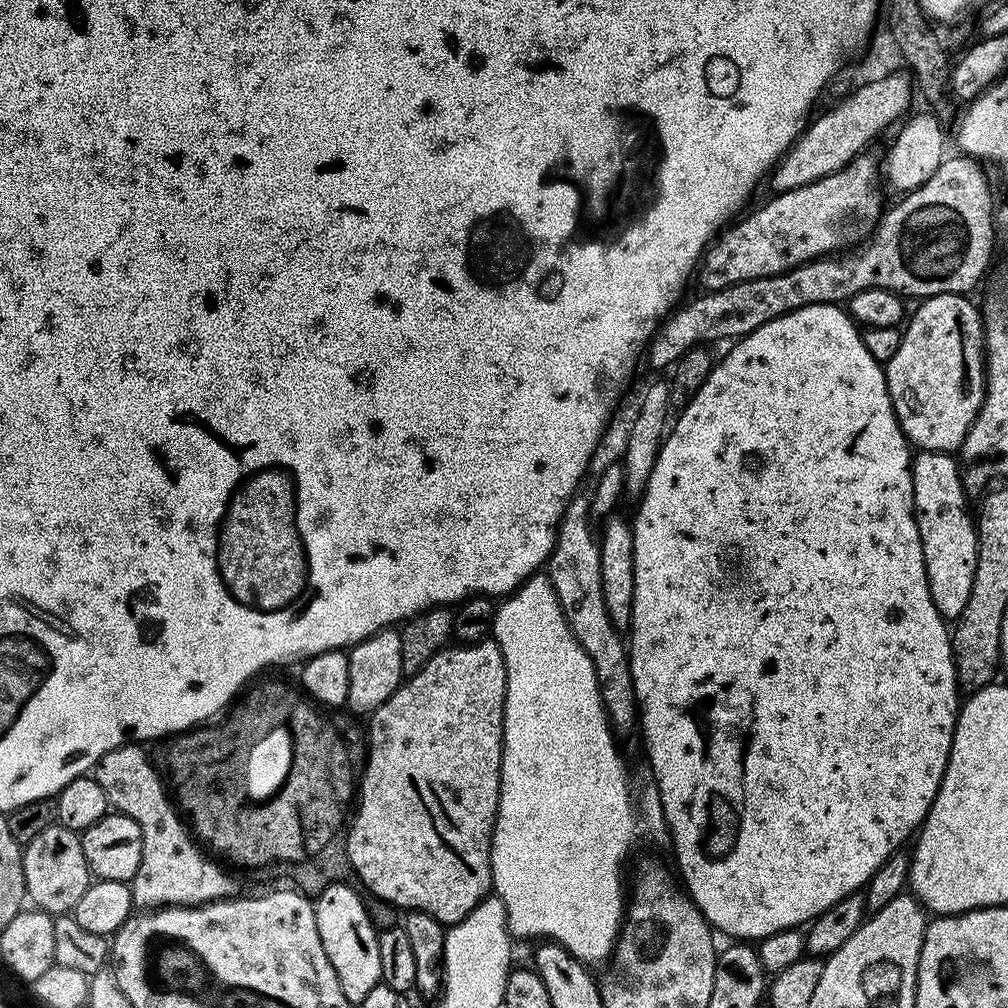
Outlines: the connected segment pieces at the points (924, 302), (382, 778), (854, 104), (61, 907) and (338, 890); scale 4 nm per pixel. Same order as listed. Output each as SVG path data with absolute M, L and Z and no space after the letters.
M955 292L954 294L938 294L937 296L929 296L921 299L920 304L916 308L916 313L907 321L908 329L905 327L902 332L902 339L898 346L898 354L894 354L894 358L886 361L884 368L884 377L888 383L888 393L892 399L892 409L896 415L896 420L900 423L900 429L904 431L904 437L907 438L909 445L913 449L923 450L925 452L946 452L949 454L959 453L962 442L966 438L966 434L970 430L970 426L974 422L974 418L978 414L978 410L984 401L986 391L986 361L984 358L984 322L982 312L979 307L976 308L968 301L967 295Z
M485 638L456 647L460 648L449 647L437 652L428 664L423 664L417 672L411 673L381 708L371 713L372 725L368 728L368 765L364 768L364 777L361 780L359 777L358 780L360 813L357 814L352 829L351 824L347 829L349 832L348 840L346 839L355 879L361 880L369 888L367 891L371 895L400 910L430 914L439 924L445 926L457 924L462 918L466 918L481 900L493 891L490 837L496 827L496 813L500 807L500 761L504 759L504 703L508 685L504 655L495 639Z
M899 74L881 75L877 80L854 89L846 100L830 112L824 112L820 117L817 115L797 136L796 143L780 157L779 164L770 173L770 181L777 193L792 192L795 188L818 182L818 178L826 178L842 170L907 110L914 93L913 81Z
M63 826L47 828L23 845L22 859L27 899L33 900L37 909L49 914L71 913L90 883L88 863L80 845L80 836L71 828Z
M331 884L322 890L319 896L315 897L314 907L316 909L316 925L318 926L318 934L322 938L322 946L326 950L326 958L330 958L330 966L334 966L334 974L338 974L338 982L342 986L342 994L346 994L346 998L350 998L353 1006L358 1006L366 998L366 994L370 994L370 990L374 990L376 984L381 983L380 975L382 974L382 954L380 953L380 938L375 926L370 922L368 911L364 908L364 900L355 892L352 884Z

